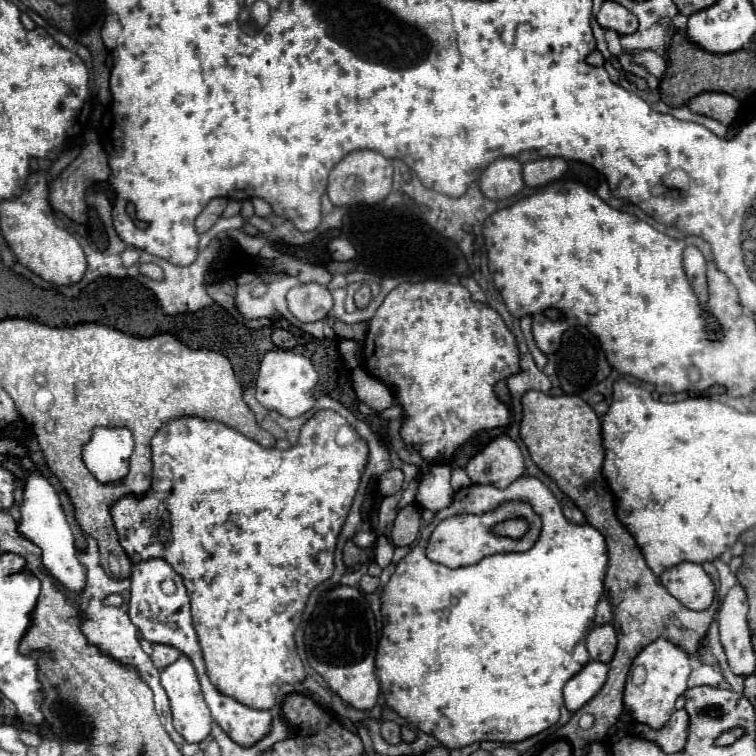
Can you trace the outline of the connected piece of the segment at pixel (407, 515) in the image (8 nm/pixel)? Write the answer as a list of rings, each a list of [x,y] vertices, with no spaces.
[[[412,503],[398,512],[392,526],[392,544],[394,546],[410,546],[420,532],[420,514],[422,510]]]

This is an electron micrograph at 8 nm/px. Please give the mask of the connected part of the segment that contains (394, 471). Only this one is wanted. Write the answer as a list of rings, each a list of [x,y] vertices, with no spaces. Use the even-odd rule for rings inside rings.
[[[390,468],[378,478],[378,491],[382,496],[392,496],[402,488],[404,474],[398,468]]]

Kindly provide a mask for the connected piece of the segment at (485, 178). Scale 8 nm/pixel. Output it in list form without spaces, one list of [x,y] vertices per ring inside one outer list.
[[[496,158],[480,174],[480,190],[490,200],[504,200],[524,188],[522,164],[516,158]]]

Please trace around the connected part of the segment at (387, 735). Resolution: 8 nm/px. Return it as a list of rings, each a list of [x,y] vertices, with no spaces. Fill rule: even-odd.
[[[382,722],[382,736],[386,742],[398,744],[400,742],[400,726],[396,722]]]

